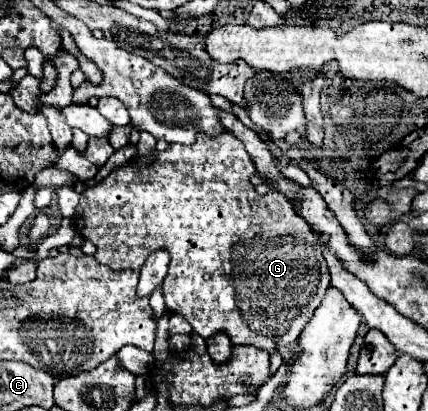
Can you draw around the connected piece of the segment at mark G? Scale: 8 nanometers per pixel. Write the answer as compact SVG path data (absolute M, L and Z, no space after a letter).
M203 132L197 134L197 144L193 146L181 146L181 144L169 144L167 150L153 150L147 156L141 156L135 162L129 162L125 166L115 168L103 182L95 184L93 188L87 188L81 192L81 202L77 206L77 212L73 216L73 222L77 226L77 232L91 240L97 246L95 258L99 264L105 264L113 270L139 270L143 266L143 262L147 260L149 254L153 254L157 248L165 248L171 254L171 264L169 264L169 272L167 278L163 282L163 294L165 294L165 304L169 310L173 310L175 314L185 316L185 320L193 326L193 330L199 336L213 336L215 332L225 332L231 342L235 346L239 344L249 344L267 352L277 352L281 348L289 348L297 336L301 334L301 330L305 328L305 324L311 320L313 312L317 310L317 306L321 304L327 288L329 288L329 270L323 258L323 248L317 242L317 236L313 234L311 226L295 212L293 204L289 204L289 200L285 200L285 196L277 194L277 192L269 192L259 196L253 190L253 184L249 182L249 178L255 174L255 164L251 160L251 156L245 152L245 146L229 132L219 134L215 138L207 138Z

